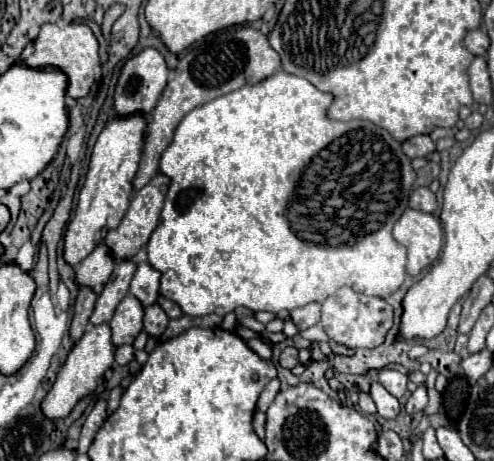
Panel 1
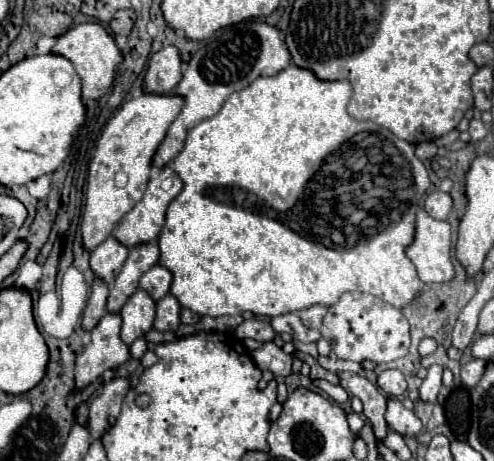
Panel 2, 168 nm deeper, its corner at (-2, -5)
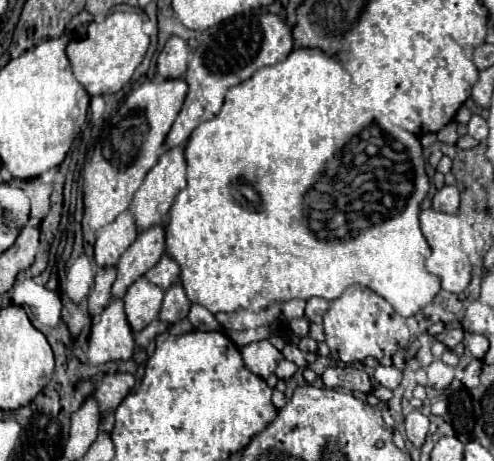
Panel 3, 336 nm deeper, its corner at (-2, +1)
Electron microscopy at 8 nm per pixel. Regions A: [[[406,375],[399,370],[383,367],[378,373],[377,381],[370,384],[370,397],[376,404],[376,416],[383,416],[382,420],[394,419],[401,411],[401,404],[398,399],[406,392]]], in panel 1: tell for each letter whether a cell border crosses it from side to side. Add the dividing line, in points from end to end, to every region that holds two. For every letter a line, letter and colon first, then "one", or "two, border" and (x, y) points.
A: two, border (377, 381), (387, 389), (397, 399)

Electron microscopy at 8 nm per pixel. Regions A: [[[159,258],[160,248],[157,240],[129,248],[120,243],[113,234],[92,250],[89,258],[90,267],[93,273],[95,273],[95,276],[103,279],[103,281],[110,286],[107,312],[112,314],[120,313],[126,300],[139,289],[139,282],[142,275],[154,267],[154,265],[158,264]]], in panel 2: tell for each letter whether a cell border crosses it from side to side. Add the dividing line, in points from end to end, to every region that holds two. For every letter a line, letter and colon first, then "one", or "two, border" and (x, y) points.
A: two, border (129, 248), (123, 265), (111, 286)

